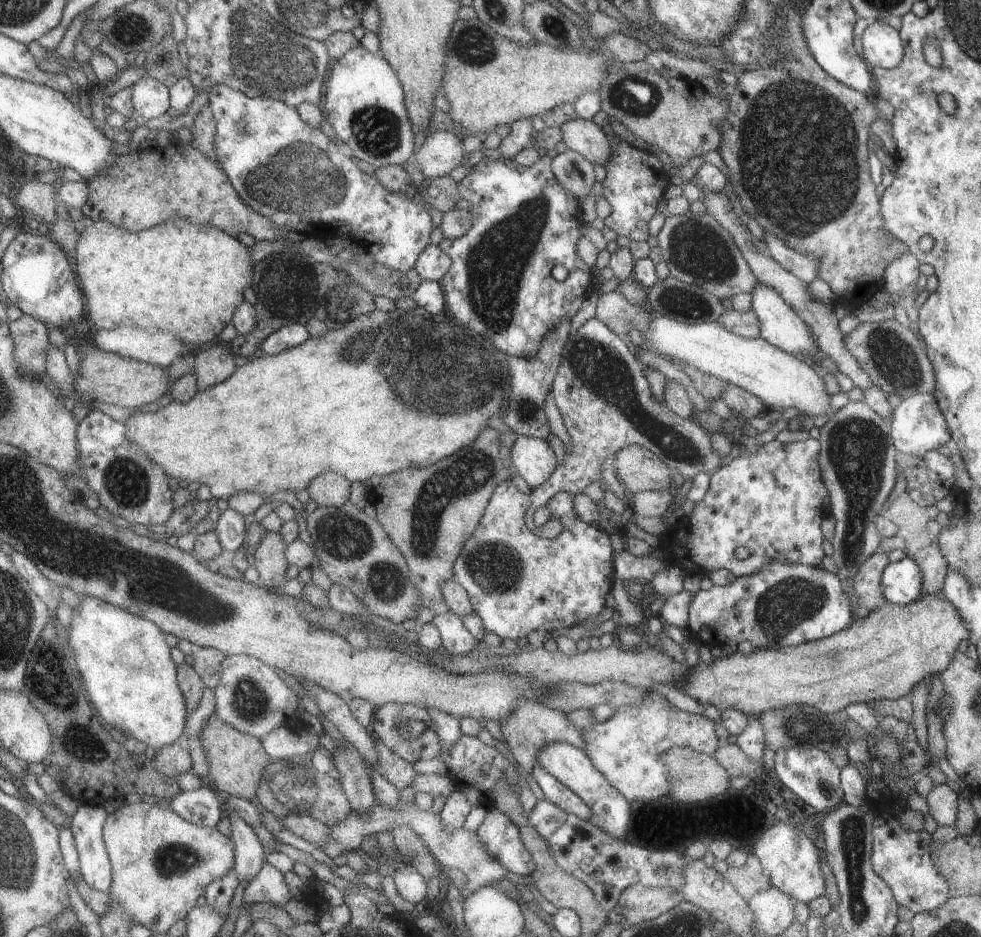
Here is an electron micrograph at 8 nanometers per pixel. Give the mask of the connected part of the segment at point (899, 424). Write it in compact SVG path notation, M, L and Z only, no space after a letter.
M931 393L912 394L902 399L890 420L890 437L895 450L917 459L920 459L925 451L936 450L937 446L951 440L947 423Z

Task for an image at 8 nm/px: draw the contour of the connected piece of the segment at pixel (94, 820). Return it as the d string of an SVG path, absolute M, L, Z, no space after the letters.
M79 804L73 813L70 831L78 854L80 877L92 889L107 893L112 883L110 860L102 839L106 817L99 804Z

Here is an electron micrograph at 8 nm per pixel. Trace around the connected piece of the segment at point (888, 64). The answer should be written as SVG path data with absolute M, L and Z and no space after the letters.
M874 20L860 36L862 58L870 68L892 69L902 59L902 44L898 30L891 28L885 20Z

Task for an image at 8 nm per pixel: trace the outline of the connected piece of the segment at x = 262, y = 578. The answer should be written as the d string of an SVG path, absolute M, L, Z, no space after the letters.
M267 531L260 540L254 555L254 567L258 572L258 584L266 589L277 587L285 580L286 561L284 550L286 544L280 534Z

